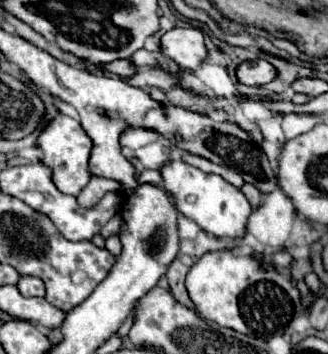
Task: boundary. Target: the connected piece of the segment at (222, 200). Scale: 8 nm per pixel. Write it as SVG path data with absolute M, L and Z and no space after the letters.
M177 159L163 163L159 167L159 173L163 177L163 189L171 191L173 205L189 219L193 219L203 231L215 235L215 237L243 237L245 225L251 215L251 205L247 197L227 183L223 177L215 173L203 173L201 169Z

